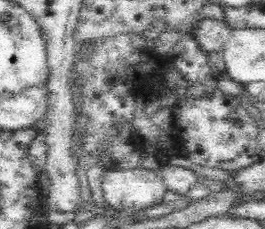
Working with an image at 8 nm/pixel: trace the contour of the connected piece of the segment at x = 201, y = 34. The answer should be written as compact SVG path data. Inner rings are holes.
M204 18L198 20L192 29L192 36L207 53L223 51L233 29L224 20Z

